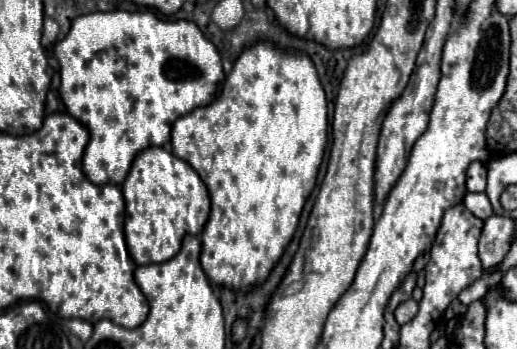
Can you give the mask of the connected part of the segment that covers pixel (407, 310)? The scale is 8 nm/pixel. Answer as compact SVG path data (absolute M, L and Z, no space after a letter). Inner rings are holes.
M403 301L399 303L399 307L395 309L395 321L399 325L405 325L407 321L411 321L417 315L417 301Z

